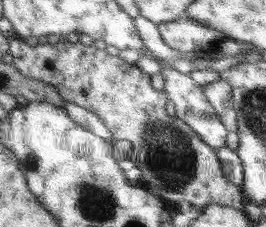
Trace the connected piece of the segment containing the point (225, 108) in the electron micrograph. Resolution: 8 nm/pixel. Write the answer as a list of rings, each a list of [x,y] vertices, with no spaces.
[[[219,80],[202,86],[204,96],[216,111],[222,125],[228,132],[237,132],[238,116],[232,104],[232,87],[226,81]]]

